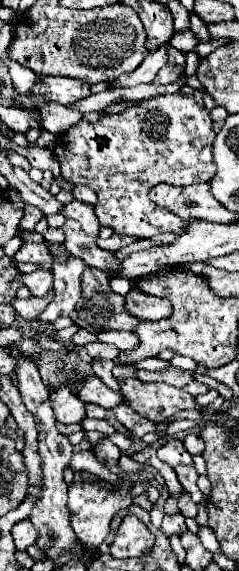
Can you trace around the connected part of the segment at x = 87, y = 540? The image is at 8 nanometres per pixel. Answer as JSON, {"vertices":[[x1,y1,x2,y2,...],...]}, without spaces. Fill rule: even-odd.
{"vertices":[[122,480,122,486,116,486,116,492,104,490,100,486,90,484,90,482,74,482,68,488,68,510,72,512,70,522,72,522,72,528,74,528,76,536,78,536,78,540,84,546,88,546,88,548,98,548,100,546,100,542,110,532,110,520,112,520,112,516,118,510,124,510,124,508,128,508,132,504,132,498,128,496,128,490,132,486,134,486,132,482]]}

